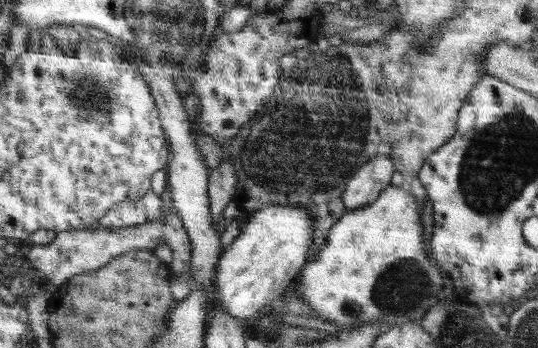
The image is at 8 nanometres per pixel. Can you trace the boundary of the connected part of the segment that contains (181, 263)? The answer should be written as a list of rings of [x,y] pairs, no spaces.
[[[170,209],[170,215],[166,213],[162,223],[146,223],[146,225],[138,225],[138,227],[126,227],[126,229],[118,229],[118,231],[110,231],[110,229],[100,229],[100,225],[86,227],[82,231],[66,231],[66,233],[58,233],[58,239],[50,245],[34,245],[34,249],[30,251],[28,259],[32,261],[30,269],[38,269],[40,273],[44,273],[50,281],[58,283],[60,287],[64,283],[68,283],[70,279],[74,279],[76,275],[84,275],[88,271],[98,271],[102,267],[106,267],[108,263],[112,263],[112,259],[120,257],[120,255],[128,255],[130,251],[154,251],[156,247],[160,247],[160,243],[166,241],[170,243],[172,251],[174,251],[174,261],[170,263],[174,275],[180,273],[188,273],[192,269],[192,241],[186,233],[184,221],[180,217],[178,211]]]

